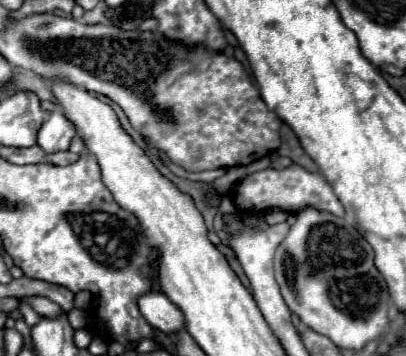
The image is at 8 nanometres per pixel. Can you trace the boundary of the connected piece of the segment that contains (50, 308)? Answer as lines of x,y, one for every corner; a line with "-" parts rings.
32,297
32,307
36,307
36,311
40,311
40,315
48,319
58,319
60,315
64,315
64,309
46,297

